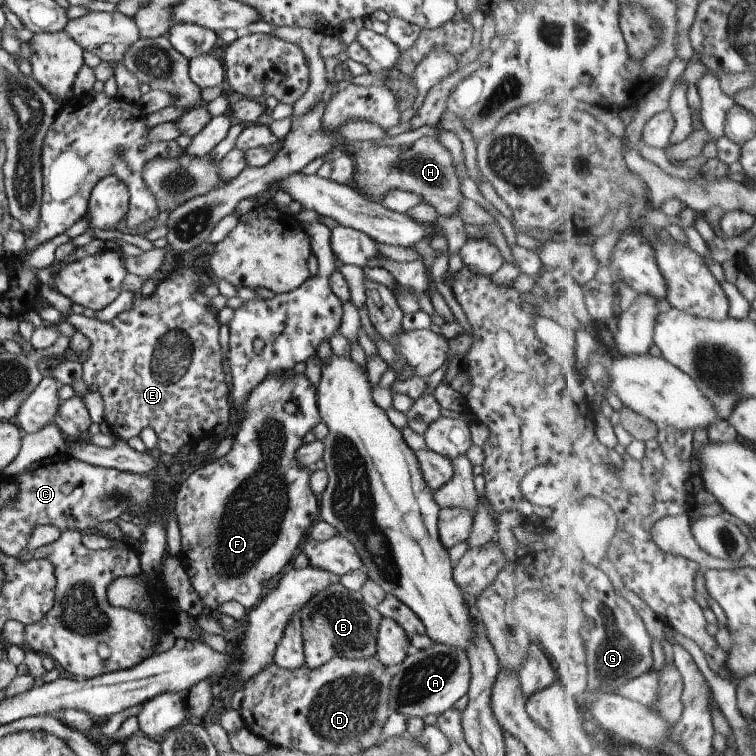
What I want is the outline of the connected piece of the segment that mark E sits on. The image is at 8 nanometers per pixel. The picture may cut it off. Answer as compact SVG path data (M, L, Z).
M199 258L193 262L179 262L176 268L168 274L162 282L158 285L154 292L146 297L142 297L141 292L134 293L134 302L130 306L130 310L121 312L111 321L102 322L96 319L90 319L83 315L83 313L70 314L64 320L72 324L78 332L81 332L91 342L90 358L82 364L82 378L89 386L96 386L97 391L100 392L104 400L104 417L103 420L108 424L111 432L122 440L130 440L136 438L140 434L142 428L152 428L158 438L157 451L166 452L166 454L178 453L180 448L185 444L196 445L199 441L211 437L213 435L213 428L218 424L227 424L230 420L230 391L231 388L225 381L224 369L222 367L222 351L219 343L220 320L218 320L218 310L212 310L210 298L207 298L200 292L202 284L200 284L200 273L198 270L202 267L203 261Z

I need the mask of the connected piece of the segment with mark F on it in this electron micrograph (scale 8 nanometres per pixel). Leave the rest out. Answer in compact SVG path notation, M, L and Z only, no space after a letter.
M294 368L290 370L284 370L284 372L274 372L274 374L268 374L248 396L246 400L246 415L241 424L238 434L234 437L234 444L230 451L224 456L217 458L214 462L196 470L193 474L190 474L184 483L178 489L176 494L176 504L174 506L178 526L180 529L180 536L182 541L182 550L178 558L181 564L186 570L190 578L190 582L196 590L204 608L208 610L216 610L226 602L230 600L236 600L244 606L246 611L252 610L262 598L262 590L264 590L264 584L270 582L274 576L282 575L284 571L291 565L295 556L300 552L300 548L304 542L308 540L309 529L317 522L321 520L320 509L315 492L310 488L309 478L312 469L302 466L298 460L296 460L296 450L303 445L304 436L308 432L322 421L319 410L317 409L317 402L315 400L317 388L308 380L304 372L296 373Z

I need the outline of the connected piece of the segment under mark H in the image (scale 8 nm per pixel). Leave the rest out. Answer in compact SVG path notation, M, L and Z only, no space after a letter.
M423 136L412 146L376 146L372 142L349 142L347 153L355 162L356 180L354 187L366 197L380 200L390 190L404 190L424 198L432 211L440 216L458 213L464 195L460 191L460 180L450 151L436 138Z

